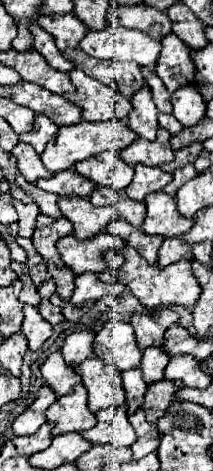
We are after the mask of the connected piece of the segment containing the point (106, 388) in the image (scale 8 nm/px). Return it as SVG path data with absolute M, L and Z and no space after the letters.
M90 357L80 363L76 371L82 377L84 387L88 389L88 407L92 413L124 403L120 371L116 367L110 367L110 363L102 363L102 359L98 357Z

